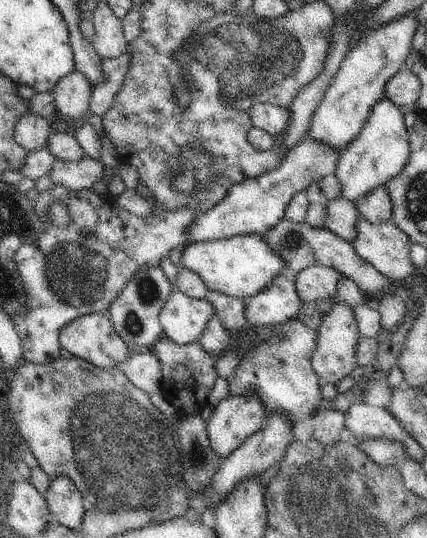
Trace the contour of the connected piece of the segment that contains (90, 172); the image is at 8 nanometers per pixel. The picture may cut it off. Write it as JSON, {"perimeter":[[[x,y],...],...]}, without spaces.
{"perimeter":[[[85,154],[76,162],[56,159],[50,171],[50,178],[54,185],[62,185],[72,190],[92,189],[92,186],[94,186],[96,182],[108,184],[105,182],[104,176],[106,176],[106,167],[104,163],[102,163],[100,159],[96,160]]]}

